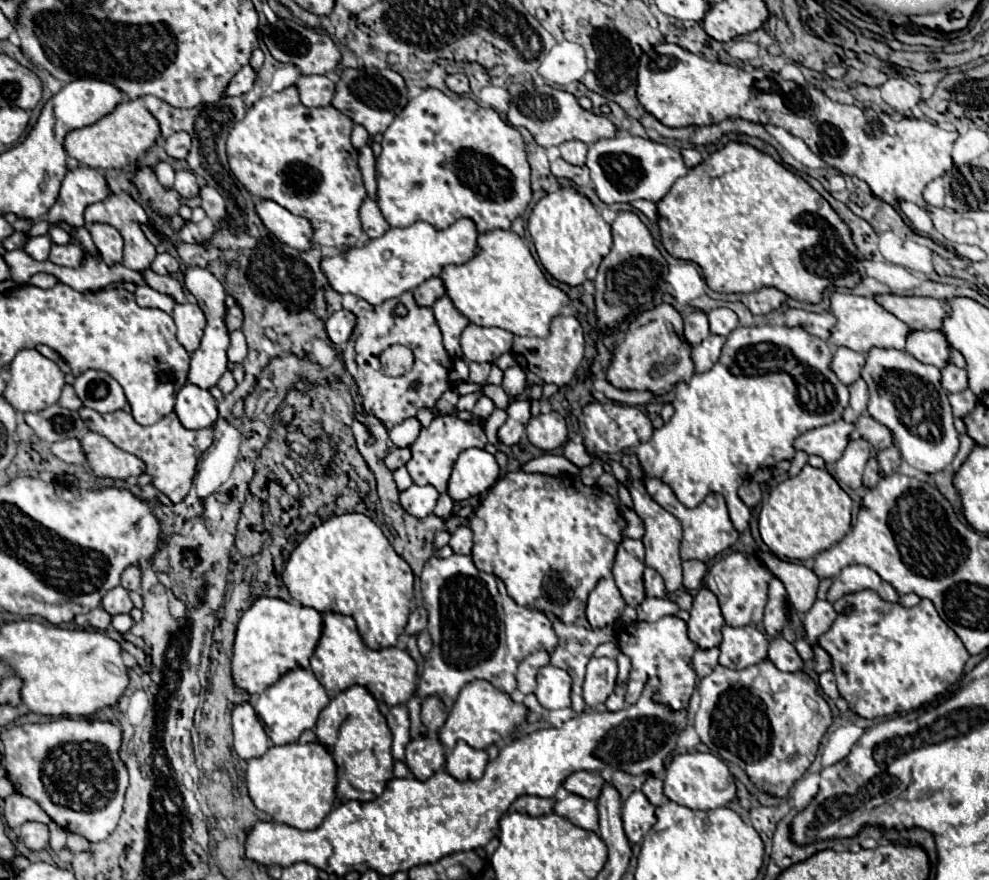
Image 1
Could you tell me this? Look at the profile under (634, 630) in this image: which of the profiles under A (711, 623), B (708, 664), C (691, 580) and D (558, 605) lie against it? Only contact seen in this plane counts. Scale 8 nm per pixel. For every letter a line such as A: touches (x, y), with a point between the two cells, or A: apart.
A: touches (688, 635)
B: touches (693, 665)
C: apart
D: apart

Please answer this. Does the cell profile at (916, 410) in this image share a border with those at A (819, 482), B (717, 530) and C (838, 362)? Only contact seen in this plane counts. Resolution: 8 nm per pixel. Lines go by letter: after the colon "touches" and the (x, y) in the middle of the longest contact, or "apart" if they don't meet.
A: apart
B: apart
C: touches (862, 366)

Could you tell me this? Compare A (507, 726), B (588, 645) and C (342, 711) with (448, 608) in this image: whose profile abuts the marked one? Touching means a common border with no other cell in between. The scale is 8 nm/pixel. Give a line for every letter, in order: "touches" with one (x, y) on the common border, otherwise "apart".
A: touches (480, 679)
B: touches (555, 632)
C: apart

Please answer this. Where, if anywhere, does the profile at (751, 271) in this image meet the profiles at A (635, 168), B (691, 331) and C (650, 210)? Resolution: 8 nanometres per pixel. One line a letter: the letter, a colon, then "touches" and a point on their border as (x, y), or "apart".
A: touches (672, 186)
B: apart
C: touches (658, 213)

